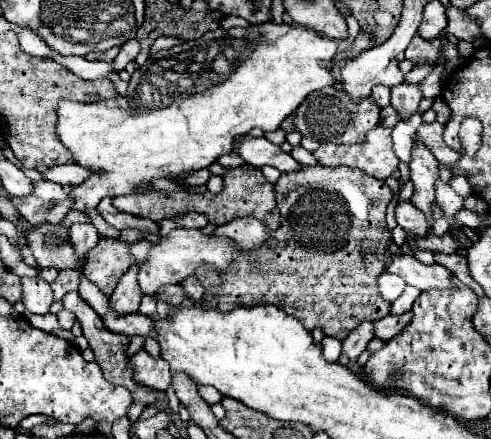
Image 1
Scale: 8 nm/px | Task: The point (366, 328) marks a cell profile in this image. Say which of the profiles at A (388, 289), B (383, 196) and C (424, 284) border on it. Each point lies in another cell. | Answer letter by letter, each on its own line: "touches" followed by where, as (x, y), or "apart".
A: apart
B: touches (356, 327)
C: apart

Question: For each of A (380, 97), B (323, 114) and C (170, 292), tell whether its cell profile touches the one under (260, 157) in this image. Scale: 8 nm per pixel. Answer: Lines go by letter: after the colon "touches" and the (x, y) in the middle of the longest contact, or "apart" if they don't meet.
A: apart
B: apart
C: apart

